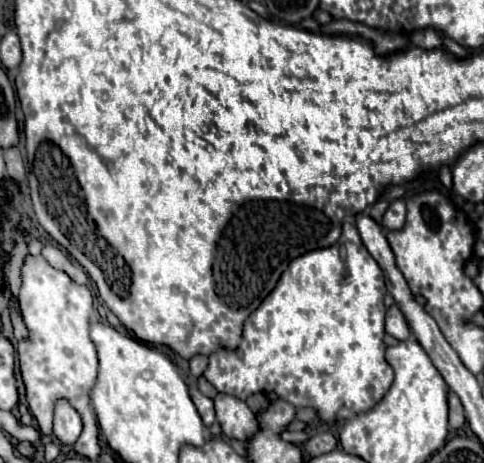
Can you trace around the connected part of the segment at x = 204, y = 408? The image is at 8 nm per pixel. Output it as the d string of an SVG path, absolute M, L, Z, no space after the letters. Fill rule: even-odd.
M190 389L190 397L192 397L192 403L196 405L196 409L198 409L198 413L200 413L204 425L210 427L210 425L216 421L214 403L198 391L198 389Z

